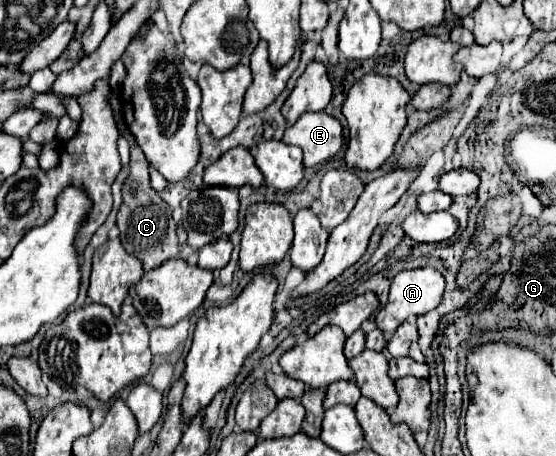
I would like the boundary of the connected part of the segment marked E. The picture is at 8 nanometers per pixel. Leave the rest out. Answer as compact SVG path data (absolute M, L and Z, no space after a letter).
M303 113L295 125L287 127L283 139L287 145L297 145L303 149L303 165L315 167L337 155L343 147L343 127L341 123L321 113Z

